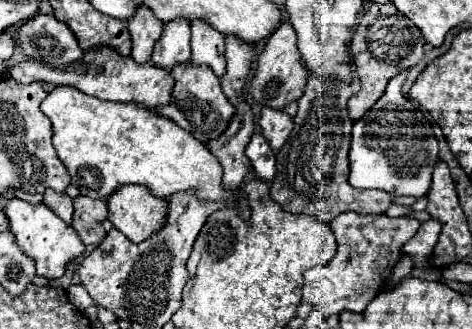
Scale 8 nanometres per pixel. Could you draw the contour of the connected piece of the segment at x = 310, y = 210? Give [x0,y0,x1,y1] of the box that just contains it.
[270,60,394,224]

